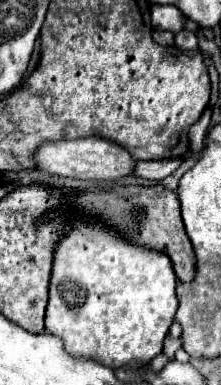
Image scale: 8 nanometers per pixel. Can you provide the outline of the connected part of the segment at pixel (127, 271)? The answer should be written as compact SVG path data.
M75 224L69 230L69 236L57 244L57 258L53 264L53 276L49 284L49 304L47 304L47 314L45 314L45 330L51 332L53 336L59 336L65 344L65 350L73 358L83 358L83 360L95 360L103 366L109 368L125 368L129 364L149 364L155 356L163 352L163 340L173 324L173 316L177 312L177 296L175 296L175 286L177 286L177 276L173 276L173 266L169 264L167 256L157 256L157 252L149 252L147 248L133 248L133 244L125 244L125 240L117 240L117 236L109 236L109 232L101 232L101 228L89 228L87 224Z

